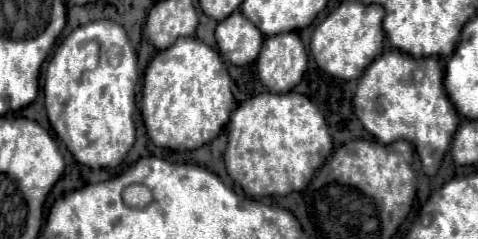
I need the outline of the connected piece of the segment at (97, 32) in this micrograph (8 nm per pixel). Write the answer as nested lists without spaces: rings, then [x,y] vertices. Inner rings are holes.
[[[94,20],[84,26],[78,26],[60,42],[46,68],[44,106],[54,132],[80,164],[98,170],[98,168],[116,168],[124,160],[124,156],[134,144],[136,134],[132,120],[132,114],[136,110],[136,98],[134,98],[136,82],[138,82],[136,52],[130,46],[126,30],[120,24],[112,20]]]

